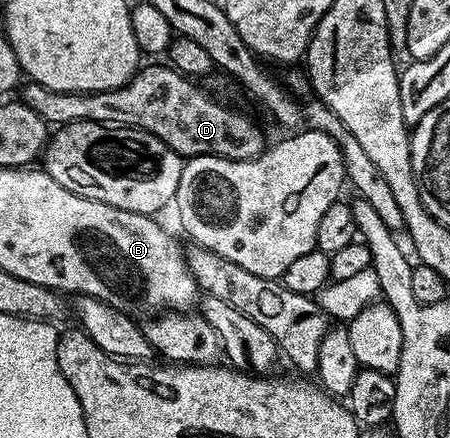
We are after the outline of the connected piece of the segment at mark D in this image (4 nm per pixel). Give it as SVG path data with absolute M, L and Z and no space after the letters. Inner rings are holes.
M150 62L147 66L139 67L138 71L134 73L134 76L128 81L122 88L116 90L104 90L103 92L57 92L56 90L48 90L44 86L30 82L21 89L22 96L20 96L21 103L27 104L32 110L36 110L36 114L40 114L40 118L45 120L47 125L61 126L64 124L71 124L77 120L91 120L97 124L113 124L120 128L139 128L144 130L148 134L152 134L156 138L160 138L160 142L164 142L172 150L176 150L176 154L183 158L189 158L192 156L215 156L216 158L228 158L229 160L251 160L259 156L261 152L266 151L268 147L268 139L264 133L258 129L258 124L250 116L245 116L242 112L237 112L234 108L225 108L218 100L213 100L204 89L201 88L201 83L195 82L191 77L183 76L182 73L177 72L175 68L171 68L169 63L166 62Z

